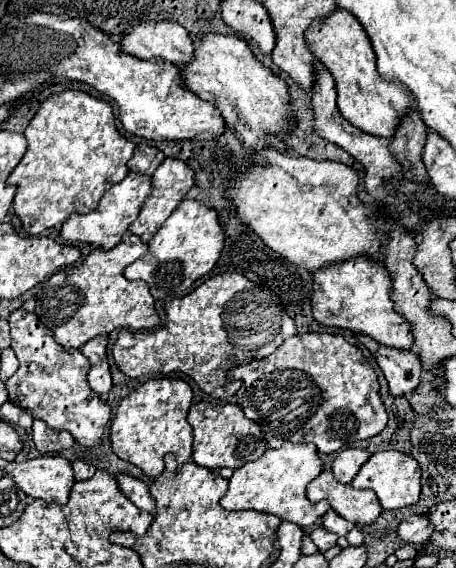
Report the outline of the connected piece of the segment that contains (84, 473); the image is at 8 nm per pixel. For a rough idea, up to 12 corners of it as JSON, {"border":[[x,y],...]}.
{"border":[[84,460],[72,462],[74,478],[88,480],[96,468]]}

